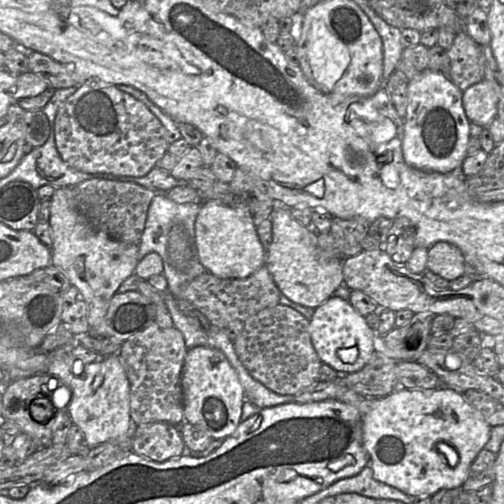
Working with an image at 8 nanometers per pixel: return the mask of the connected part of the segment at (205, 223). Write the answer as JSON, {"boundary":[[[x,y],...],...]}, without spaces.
{"boundary":[[[202,202],[195,221],[195,241],[199,260],[207,271],[224,279],[243,279],[265,265],[266,251],[261,244],[257,227],[241,210],[217,202]]]}

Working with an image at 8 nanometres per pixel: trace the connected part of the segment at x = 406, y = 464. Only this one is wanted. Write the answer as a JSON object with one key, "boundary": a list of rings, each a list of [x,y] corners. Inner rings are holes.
{"boundary":[[[444,384],[436,389],[396,389],[391,394],[384,397],[366,397],[356,393],[352,389],[347,389],[339,394],[336,399],[356,407],[360,412],[362,421],[363,446],[369,455],[369,465],[373,469],[374,478],[380,482],[397,488],[398,490],[410,496],[432,496],[442,489],[461,488],[468,478],[469,470],[473,461],[479,452],[485,448],[486,443],[490,439],[492,427],[486,423],[481,413],[465,400],[462,393],[452,388],[448,388]],[[446,451],[449,451],[454,455],[451,455],[452,460],[450,460],[450,462],[446,462],[445,460],[444,454],[446,455]]]}

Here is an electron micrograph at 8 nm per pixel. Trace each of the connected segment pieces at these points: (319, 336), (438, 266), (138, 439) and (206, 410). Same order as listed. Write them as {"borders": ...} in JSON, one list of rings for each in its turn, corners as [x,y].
{"borders":[[[[334,295],[314,309],[309,320],[309,333],[322,363],[331,366],[339,374],[361,370],[370,362],[373,353],[379,347],[379,336],[368,326],[365,316],[361,315],[349,301]]],[[[438,241],[427,250],[427,270],[449,282],[467,273],[464,255],[454,244]]],[[[163,421],[137,426],[132,438],[132,451],[158,462],[182,455],[184,447],[180,429]]],[[[196,346],[188,349],[181,375],[184,419],[204,429],[213,439],[225,440],[241,423],[245,390],[227,357],[218,349]]]]}

